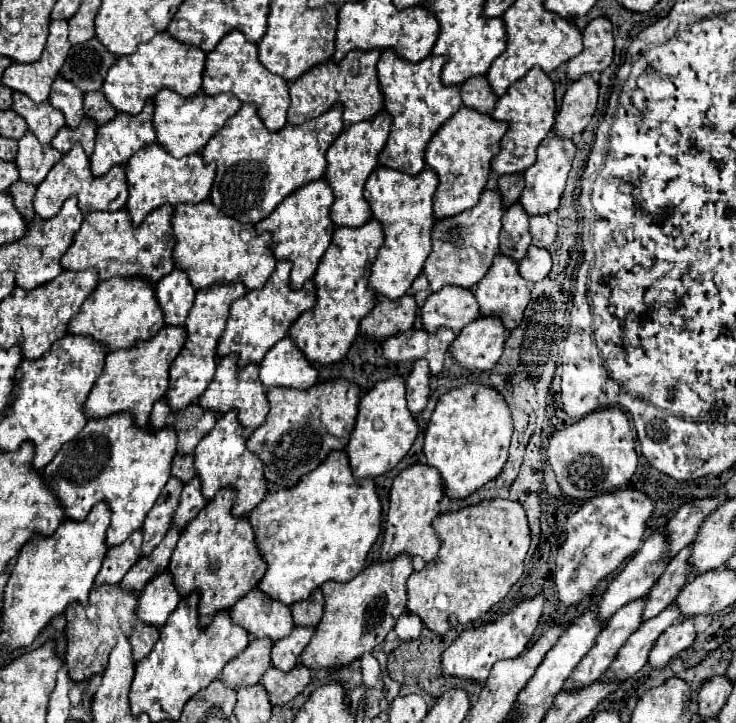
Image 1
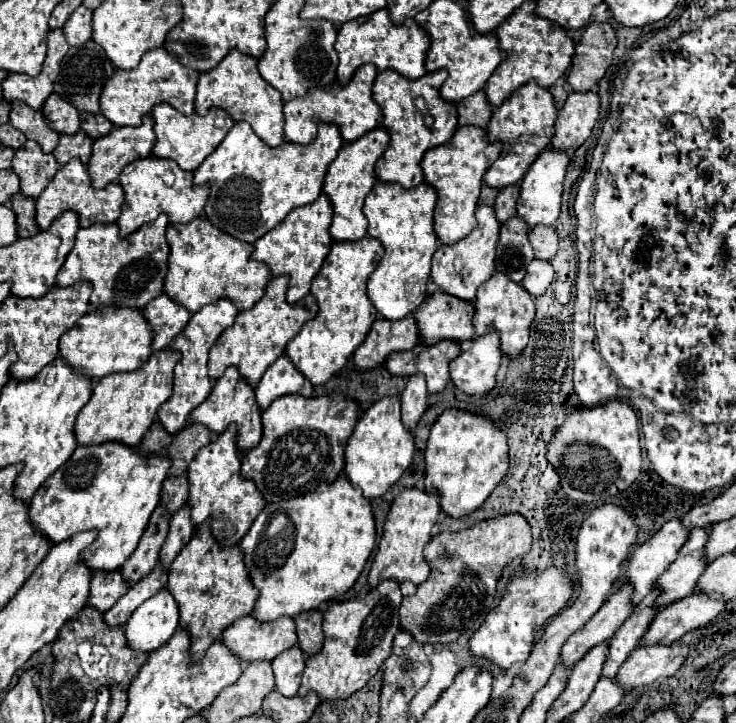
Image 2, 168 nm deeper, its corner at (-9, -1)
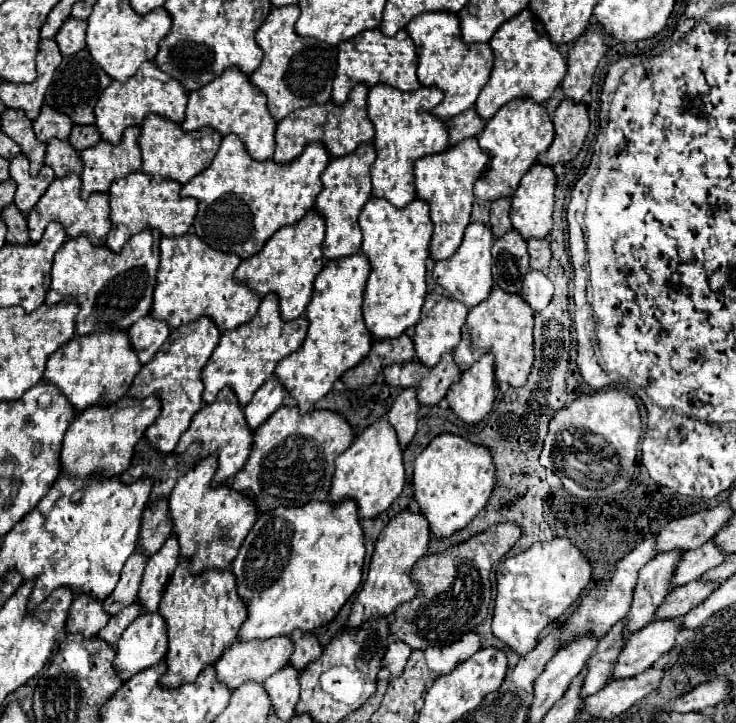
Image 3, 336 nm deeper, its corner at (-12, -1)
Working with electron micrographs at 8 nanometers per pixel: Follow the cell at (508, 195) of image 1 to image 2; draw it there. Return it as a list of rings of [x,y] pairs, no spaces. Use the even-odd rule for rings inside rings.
[[[509,185],[499,191],[499,195],[495,199],[495,211],[497,211],[497,219],[501,223],[517,215],[517,211],[515,211],[517,199],[519,199],[519,185]]]

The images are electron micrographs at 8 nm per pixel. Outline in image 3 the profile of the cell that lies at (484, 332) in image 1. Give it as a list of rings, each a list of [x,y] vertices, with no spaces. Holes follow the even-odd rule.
[[[482,357],[446,393],[452,413],[466,425],[478,425],[492,409],[496,385],[492,377],[492,357]]]

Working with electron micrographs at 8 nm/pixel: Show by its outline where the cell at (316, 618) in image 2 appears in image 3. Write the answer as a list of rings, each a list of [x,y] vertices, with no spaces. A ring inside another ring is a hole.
[[[294,631],[290,635],[290,639],[294,643],[294,653],[292,653],[288,665],[294,667],[296,671],[302,671],[310,661],[316,661],[322,655],[322,647],[312,633]]]

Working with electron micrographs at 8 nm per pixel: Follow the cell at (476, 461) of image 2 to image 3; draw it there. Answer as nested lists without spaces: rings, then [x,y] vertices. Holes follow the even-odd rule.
[[[442,433],[434,437],[428,447],[414,461],[414,499],[420,513],[430,525],[436,539],[446,539],[452,533],[464,529],[486,505],[494,487],[494,463],[486,447],[472,445],[470,441]]]

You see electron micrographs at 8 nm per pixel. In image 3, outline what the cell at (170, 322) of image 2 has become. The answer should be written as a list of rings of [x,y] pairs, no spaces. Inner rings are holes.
[[[150,315],[142,317],[140,321],[136,321],[136,325],[132,325],[132,329],[128,329],[130,345],[142,365],[156,355],[156,351],[168,339],[168,335],[168,325],[164,325],[164,321],[154,321],[154,317]]]

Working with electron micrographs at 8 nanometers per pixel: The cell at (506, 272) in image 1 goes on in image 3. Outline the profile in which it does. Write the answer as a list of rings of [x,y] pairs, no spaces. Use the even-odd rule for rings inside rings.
[[[492,289],[488,301],[472,307],[462,331],[462,341],[454,349],[454,363],[460,371],[470,369],[482,355],[494,355],[494,377],[496,385],[508,383],[510,387],[522,387],[528,381],[534,361],[532,341],[532,309],[520,301],[520,295],[508,295],[502,289]]]

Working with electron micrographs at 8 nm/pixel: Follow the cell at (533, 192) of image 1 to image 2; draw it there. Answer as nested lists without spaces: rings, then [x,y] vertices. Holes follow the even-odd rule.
[[[545,149],[537,161],[529,167],[525,179],[521,181],[521,195],[517,199],[517,215],[527,221],[529,227],[533,225],[553,225],[561,211],[561,195],[563,195],[563,181],[569,167],[569,155],[557,149]]]

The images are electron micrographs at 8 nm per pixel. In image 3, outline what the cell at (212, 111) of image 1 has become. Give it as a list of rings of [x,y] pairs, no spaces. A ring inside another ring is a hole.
[[[148,115],[140,123],[140,135],[138,135],[138,147],[142,153],[142,173],[152,175],[156,181],[178,181],[180,185],[188,183],[192,177],[196,177],[200,171],[204,171],[210,161],[214,159],[218,147],[220,147],[220,135],[212,129],[200,129],[192,133],[184,133],[180,125],[160,117],[160,115]]]

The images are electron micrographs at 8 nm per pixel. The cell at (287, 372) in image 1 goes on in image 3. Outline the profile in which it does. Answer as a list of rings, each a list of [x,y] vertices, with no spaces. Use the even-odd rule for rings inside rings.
[[[270,377],[244,407],[244,419],[252,431],[256,431],[280,405],[284,399],[284,387],[276,377]]]

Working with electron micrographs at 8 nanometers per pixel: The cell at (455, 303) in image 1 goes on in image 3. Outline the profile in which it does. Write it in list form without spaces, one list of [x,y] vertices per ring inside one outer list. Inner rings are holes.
[[[428,293],[422,307],[422,319],[414,327],[414,335],[412,335],[412,341],[416,347],[416,359],[422,365],[430,367],[430,365],[436,365],[444,353],[452,353],[452,349],[456,347],[456,341],[460,341],[460,331],[466,321],[466,315],[468,315],[468,309],[458,301],[448,299],[444,295]]]

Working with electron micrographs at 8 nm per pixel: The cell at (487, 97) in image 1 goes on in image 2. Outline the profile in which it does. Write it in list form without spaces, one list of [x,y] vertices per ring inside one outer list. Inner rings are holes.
[[[477,91],[463,101],[457,103],[457,113],[459,113],[459,125],[477,125],[477,127],[487,127],[491,121],[491,103],[487,101],[485,91]]]

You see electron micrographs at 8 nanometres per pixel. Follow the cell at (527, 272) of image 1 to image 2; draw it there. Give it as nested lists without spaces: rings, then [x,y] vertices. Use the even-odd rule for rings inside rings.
[[[535,259],[529,263],[525,279],[521,281],[521,285],[531,293],[531,295],[543,295],[547,291],[547,287],[553,281],[553,267],[549,261],[541,261]]]

